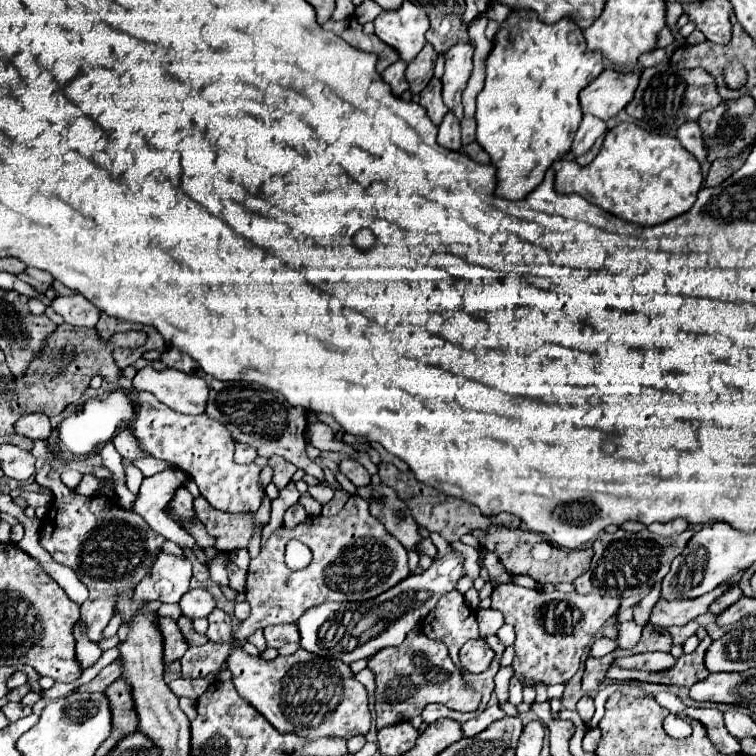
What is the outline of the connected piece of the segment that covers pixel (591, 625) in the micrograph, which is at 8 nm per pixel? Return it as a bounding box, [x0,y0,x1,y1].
[491,584,621,686]

